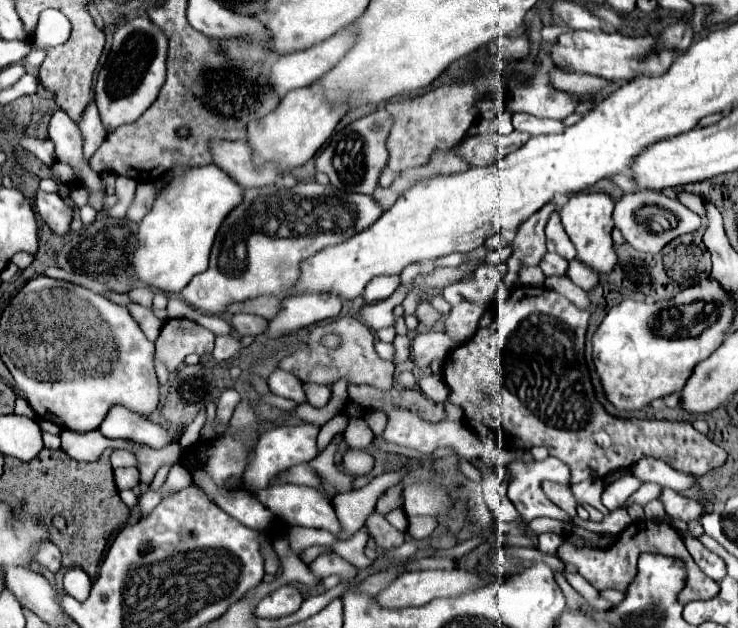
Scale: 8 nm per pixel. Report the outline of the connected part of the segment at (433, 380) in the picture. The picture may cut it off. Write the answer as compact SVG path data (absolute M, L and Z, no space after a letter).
M427 374L419 382L423 394L433 402L447 402L449 398L449 386L445 386L445 380L441 374Z

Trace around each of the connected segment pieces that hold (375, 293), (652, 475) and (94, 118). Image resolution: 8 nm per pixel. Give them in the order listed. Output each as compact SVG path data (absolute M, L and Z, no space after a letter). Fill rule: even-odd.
M377 276L373 278L373 282L369 282L369 286L365 288L363 296L365 296L365 302L379 302L383 300L385 296L391 296L397 286L399 286L399 276Z
M647 456L634 465L633 473L642 483L653 482L681 492L697 485L697 478L671 468L660 458Z
M91 104L91 106L85 110L85 118L81 118L81 122L77 122L77 126L81 128L83 138L85 138L83 156L85 156L85 160L89 160L89 158L95 154L95 150L101 146L101 142L105 140L105 136L107 136L95 104Z

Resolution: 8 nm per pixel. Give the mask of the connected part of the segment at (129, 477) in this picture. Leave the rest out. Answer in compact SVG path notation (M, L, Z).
M117 468L115 484L119 490L133 490L139 486L139 470L137 468Z

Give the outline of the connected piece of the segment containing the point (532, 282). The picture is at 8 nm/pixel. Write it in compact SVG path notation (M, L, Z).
M525 264L517 272L517 276L519 276L519 282L525 284L525 286L543 286L543 282L545 282L545 274L539 266L527 266Z

